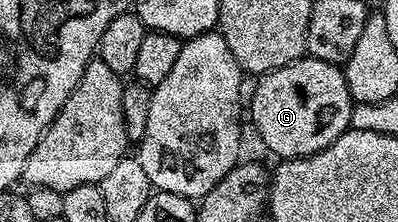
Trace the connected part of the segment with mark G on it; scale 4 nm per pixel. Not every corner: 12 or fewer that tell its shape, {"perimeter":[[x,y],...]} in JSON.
{"perimeter":[[304,55],[262,74],[251,121],[276,158],[348,132],[340,66]]}

